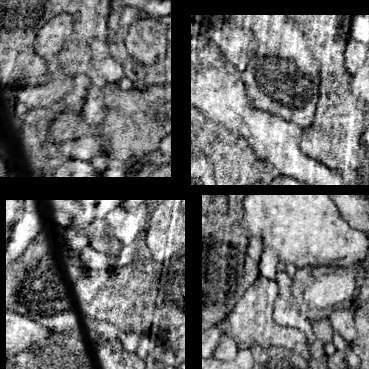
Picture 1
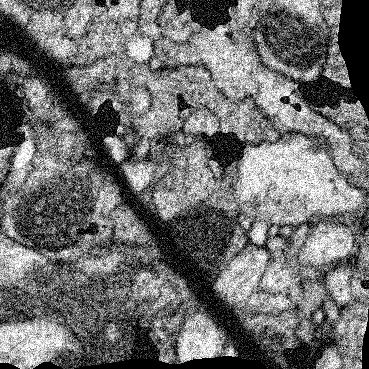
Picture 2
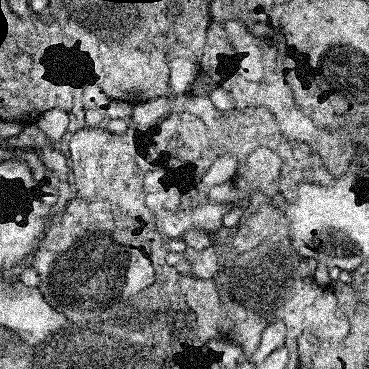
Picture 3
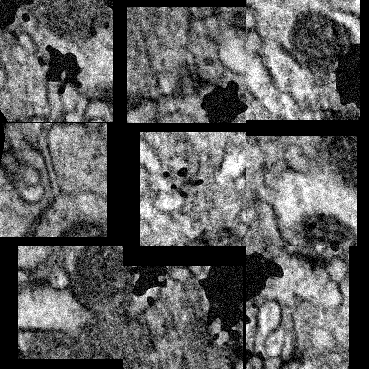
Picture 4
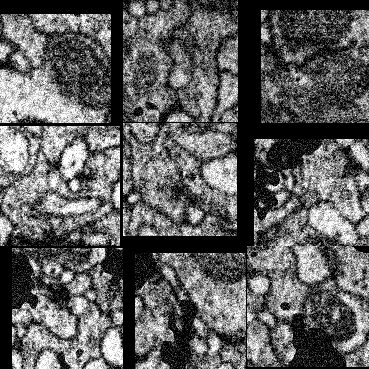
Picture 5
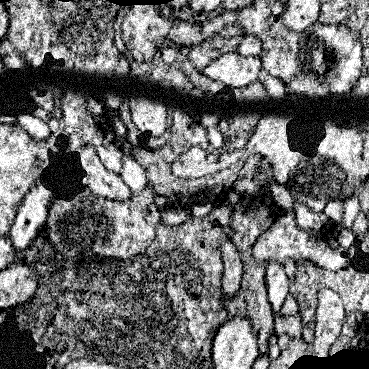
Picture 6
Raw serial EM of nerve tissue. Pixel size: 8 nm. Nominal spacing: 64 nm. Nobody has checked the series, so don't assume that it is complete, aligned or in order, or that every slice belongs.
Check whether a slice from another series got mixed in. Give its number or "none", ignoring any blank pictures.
none

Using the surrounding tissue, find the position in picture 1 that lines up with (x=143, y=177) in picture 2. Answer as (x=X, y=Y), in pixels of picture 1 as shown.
(x=137, y=222)

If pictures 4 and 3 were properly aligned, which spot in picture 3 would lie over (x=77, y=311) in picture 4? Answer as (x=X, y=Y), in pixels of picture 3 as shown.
(x=46, y=313)

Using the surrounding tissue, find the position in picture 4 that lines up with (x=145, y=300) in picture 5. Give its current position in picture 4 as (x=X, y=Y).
(x=5, y=69)

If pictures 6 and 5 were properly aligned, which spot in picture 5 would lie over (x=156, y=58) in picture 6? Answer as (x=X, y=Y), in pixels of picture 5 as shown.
(x=157, y=148)

